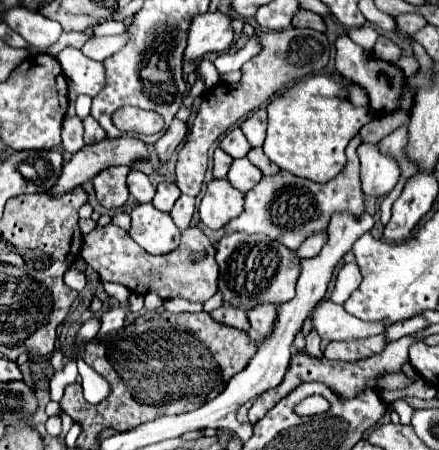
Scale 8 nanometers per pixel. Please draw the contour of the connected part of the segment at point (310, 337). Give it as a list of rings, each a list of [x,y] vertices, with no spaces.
[[[307,319],[305,321],[305,325],[303,325],[303,335],[305,335],[305,353],[309,353],[311,357],[315,357],[315,359],[321,359],[323,357],[323,353],[321,353],[321,349],[319,349],[319,335],[313,331],[313,327],[311,327],[311,321]]]

